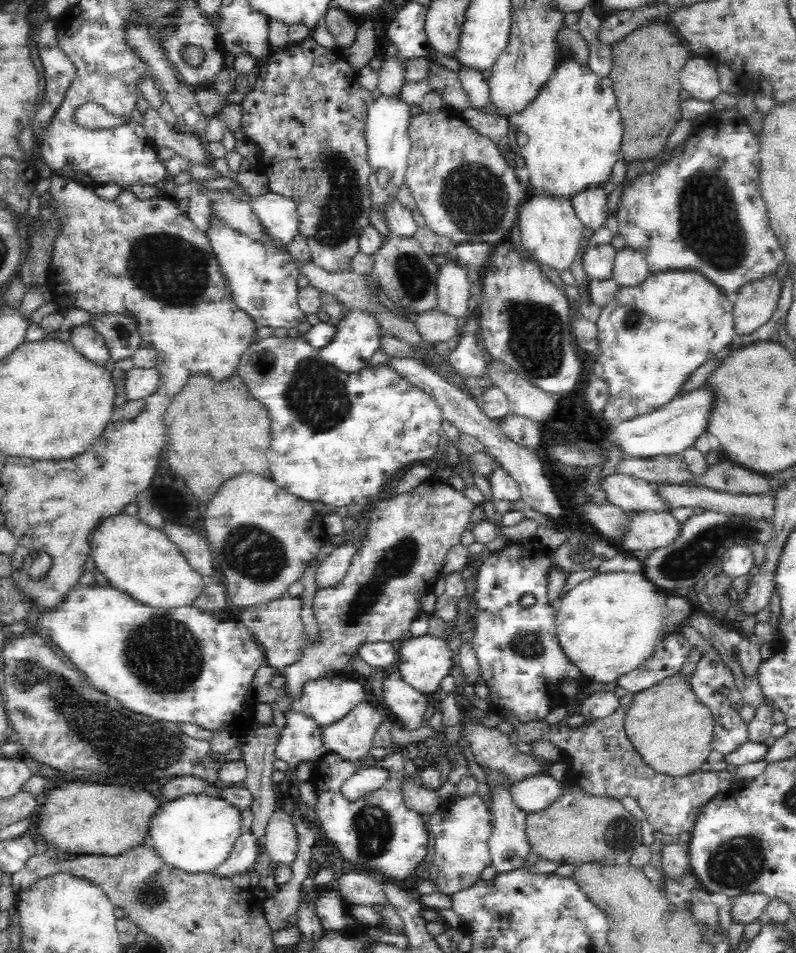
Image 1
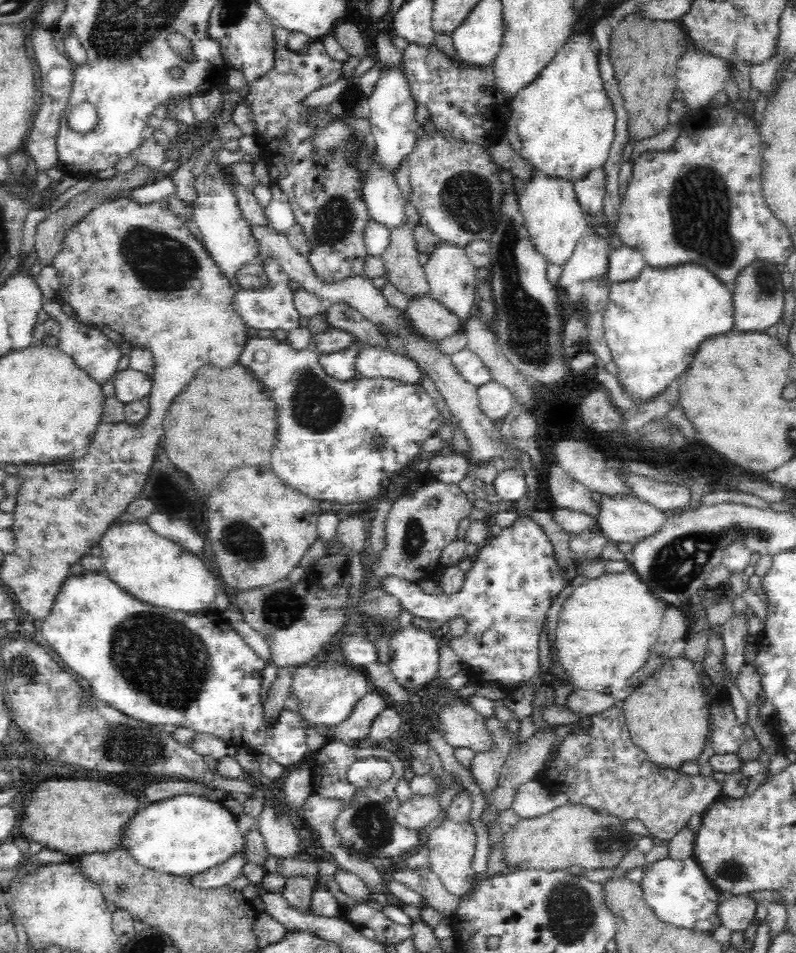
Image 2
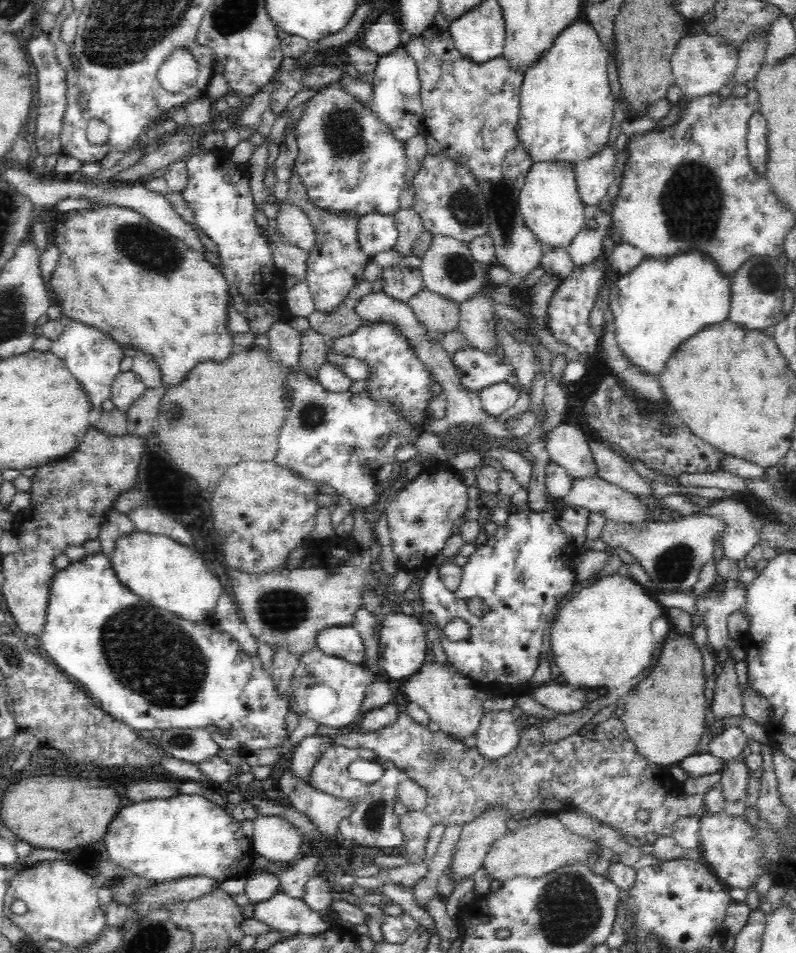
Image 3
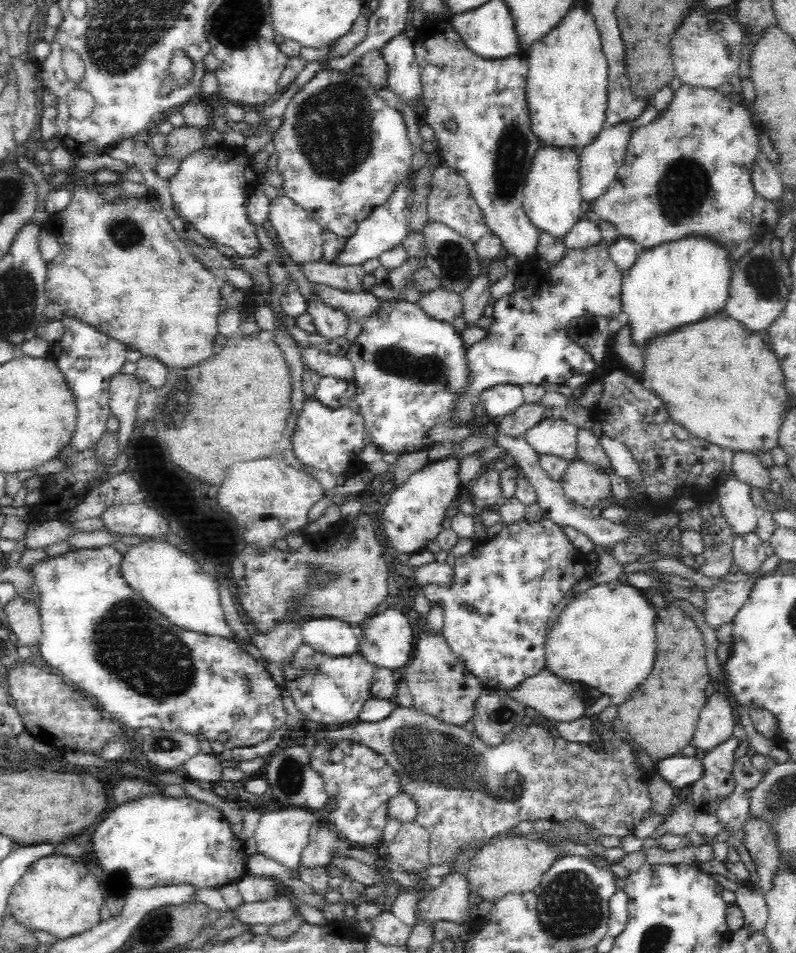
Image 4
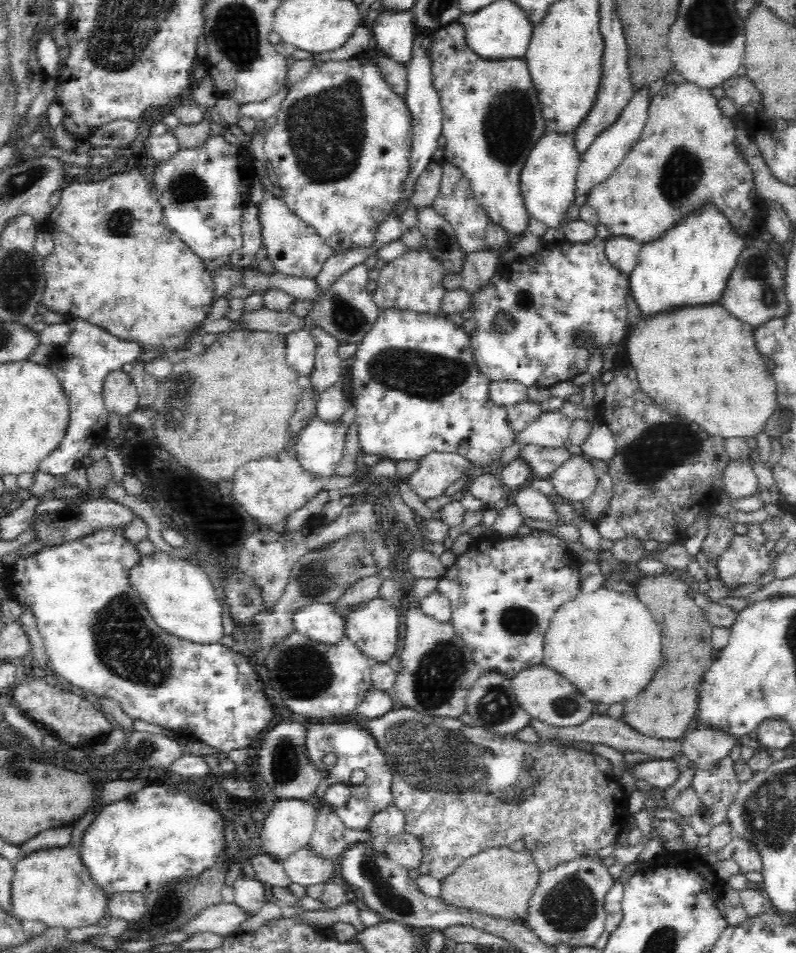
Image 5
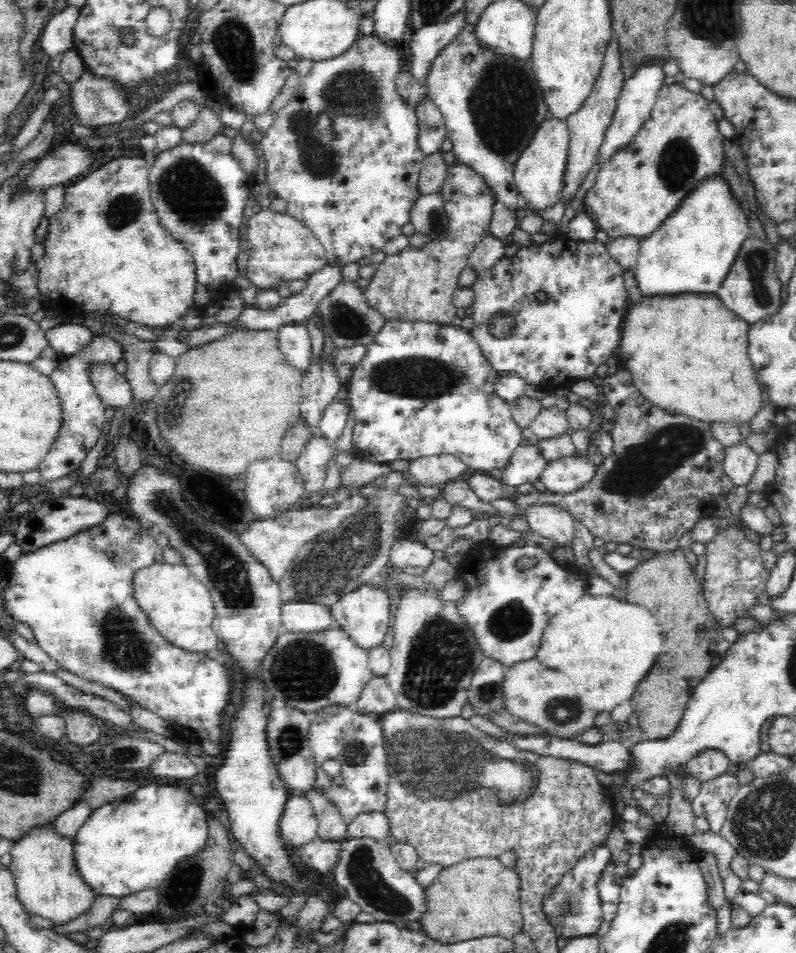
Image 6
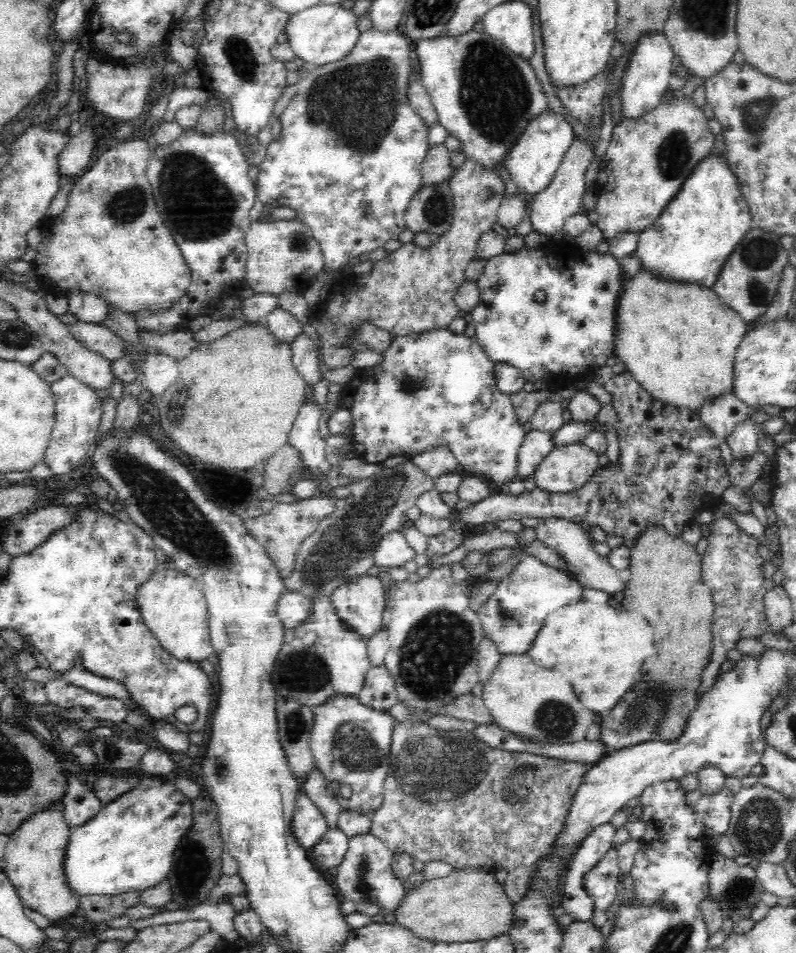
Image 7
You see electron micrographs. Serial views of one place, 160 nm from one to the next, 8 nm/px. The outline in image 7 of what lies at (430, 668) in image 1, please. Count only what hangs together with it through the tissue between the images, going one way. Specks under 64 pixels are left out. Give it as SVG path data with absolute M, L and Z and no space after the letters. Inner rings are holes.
M362 575L338 585L330 599L340 622L367 642L384 628L382 614L386 597L380 578Z

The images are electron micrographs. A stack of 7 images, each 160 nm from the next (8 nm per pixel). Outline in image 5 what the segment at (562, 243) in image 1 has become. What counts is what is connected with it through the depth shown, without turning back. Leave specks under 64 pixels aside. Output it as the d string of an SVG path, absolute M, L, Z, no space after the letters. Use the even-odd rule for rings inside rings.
M546 132L530 152L520 174L520 190L528 214L548 228L564 226L576 198L576 175L581 158L573 135Z

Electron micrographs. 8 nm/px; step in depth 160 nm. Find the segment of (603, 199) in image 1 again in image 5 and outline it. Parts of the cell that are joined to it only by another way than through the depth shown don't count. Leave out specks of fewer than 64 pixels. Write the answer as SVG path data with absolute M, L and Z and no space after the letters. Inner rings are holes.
M648 86L636 91L629 105L618 116L618 121L598 135L596 140L581 154L576 175L576 196L587 195L594 186L606 182L606 178L610 178L610 174L616 170L619 164L622 164L644 129L650 100Z

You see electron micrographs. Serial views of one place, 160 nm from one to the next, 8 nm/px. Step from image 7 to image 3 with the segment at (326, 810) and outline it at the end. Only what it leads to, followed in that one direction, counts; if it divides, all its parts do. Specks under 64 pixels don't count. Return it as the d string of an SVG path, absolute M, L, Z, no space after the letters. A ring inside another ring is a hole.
M299 858L288 865L286 870L276 871L281 892L292 898L302 899L306 886L316 877L315 868L319 858Z

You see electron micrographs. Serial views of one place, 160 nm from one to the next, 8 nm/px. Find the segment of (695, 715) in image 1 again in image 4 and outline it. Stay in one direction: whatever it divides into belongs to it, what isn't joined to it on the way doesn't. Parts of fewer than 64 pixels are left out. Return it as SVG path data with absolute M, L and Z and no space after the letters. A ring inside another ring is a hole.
M669 604L666 608L658 609L656 619L656 662L650 672L650 678L646 678L638 690L632 692L630 700L619 704L618 717L623 722L625 730L634 738L642 750L650 756L650 760L656 765L664 758L680 755L680 752L690 745L694 732L698 728L699 714L706 704L706 686L710 677L706 665L706 644L700 629L696 623L676 605Z

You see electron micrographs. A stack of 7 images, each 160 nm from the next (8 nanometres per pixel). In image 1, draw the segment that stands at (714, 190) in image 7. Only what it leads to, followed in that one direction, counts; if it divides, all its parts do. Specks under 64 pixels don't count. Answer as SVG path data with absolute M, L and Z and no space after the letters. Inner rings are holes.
M692 271L650 273L634 288L620 287L611 303L601 308L596 324L598 352L592 364L593 376L606 382L608 395L601 416L610 424L621 423L662 409L680 392L686 380L710 358L737 339L733 298L728 298L705 276Z

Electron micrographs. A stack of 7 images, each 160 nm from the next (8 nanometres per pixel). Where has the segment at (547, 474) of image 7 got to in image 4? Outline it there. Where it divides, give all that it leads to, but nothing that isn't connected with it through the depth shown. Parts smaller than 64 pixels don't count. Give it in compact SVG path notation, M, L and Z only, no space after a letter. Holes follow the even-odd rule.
M581 459L569 464L565 476L559 483L575 505L588 509L606 502L613 496L610 478Z

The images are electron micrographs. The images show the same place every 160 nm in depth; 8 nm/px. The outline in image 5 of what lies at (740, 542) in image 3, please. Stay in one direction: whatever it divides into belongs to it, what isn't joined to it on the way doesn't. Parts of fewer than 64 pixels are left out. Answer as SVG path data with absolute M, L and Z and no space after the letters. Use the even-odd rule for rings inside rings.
M731 462L726 468L722 488L726 496L734 501L754 496L757 491L757 478L753 464L740 466Z

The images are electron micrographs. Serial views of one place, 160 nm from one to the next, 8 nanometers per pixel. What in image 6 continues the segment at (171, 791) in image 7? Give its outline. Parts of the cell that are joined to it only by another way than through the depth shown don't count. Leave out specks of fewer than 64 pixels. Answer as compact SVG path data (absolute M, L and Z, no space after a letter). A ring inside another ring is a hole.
M146 784L142 788L137 788L131 795L130 798L121 799L116 803L107 803L100 808L92 811L87 822L80 828L78 835L74 838L73 849L74 860L76 861L77 869L81 873L81 876L85 879L85 882L94 889L98 895L104 895L107 897L120 898L133 893L138 893L146 890L157 890L167 878L169 874L174 870L174 868L184 860L192 859L193 857L198 857L201 854L208 843L208 820L204 814L204 808L200 804L196 804L198 798L193 797L192 794L188 794L186 790L180 790L180 788L174 788L174 786L156 786L156 784Z

